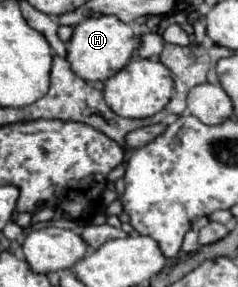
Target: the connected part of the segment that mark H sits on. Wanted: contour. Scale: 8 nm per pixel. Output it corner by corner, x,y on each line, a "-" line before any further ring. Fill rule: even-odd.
96,16
96,18
86,18
78,26
74,26
72,40
66,44
68,46
68,62
72,70
86,82
96,82
96,80
108,80
116,72
120,72
130,56
134,54
138,40
130,28
130,24
124,24
116,16

